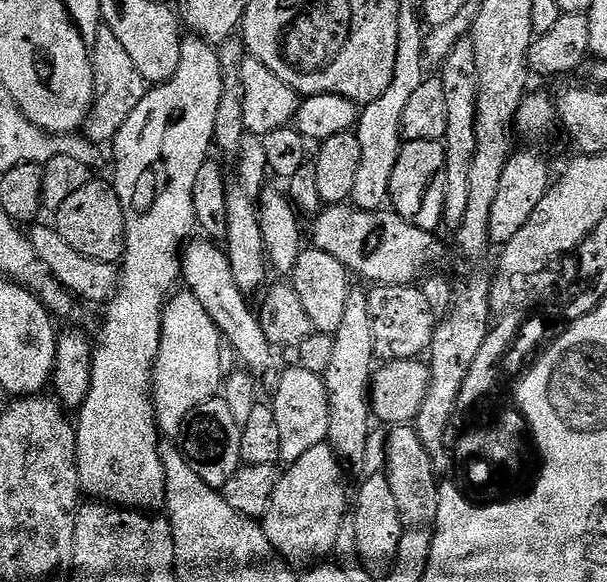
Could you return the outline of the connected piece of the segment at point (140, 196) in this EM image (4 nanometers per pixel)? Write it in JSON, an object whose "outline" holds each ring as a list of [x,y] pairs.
{"outline":[[[186,37],[181,42],[179,70],[175,70],[166,84],[150,87],[146,91],[143,102],[131,110],[127,122],[123,122],[123,130],[119,130],[111,145],[111,184],[123,206],[125,254],[119,264],[117,291],[104,309],[105,325],[101,328],[101,337],[95,340],[91,390],[87,394],[87,402],[83,402],[79,410],[81,421],[78,419],[75,424],[81,491],[86,497],[110,506],[130,510],[165,508],[162,441],[159,439],[151,395],[153,367],[157,365],[157,355],[161,352],[161,317],[165,315],[167,297],[181,280],[181,253],[197,228],[195,202],[191,202],[191,193],[199,169],[205,160],[210,159],[214,147],[215,118],[222,94],[223,78],[216,47],[197,37]]]}

